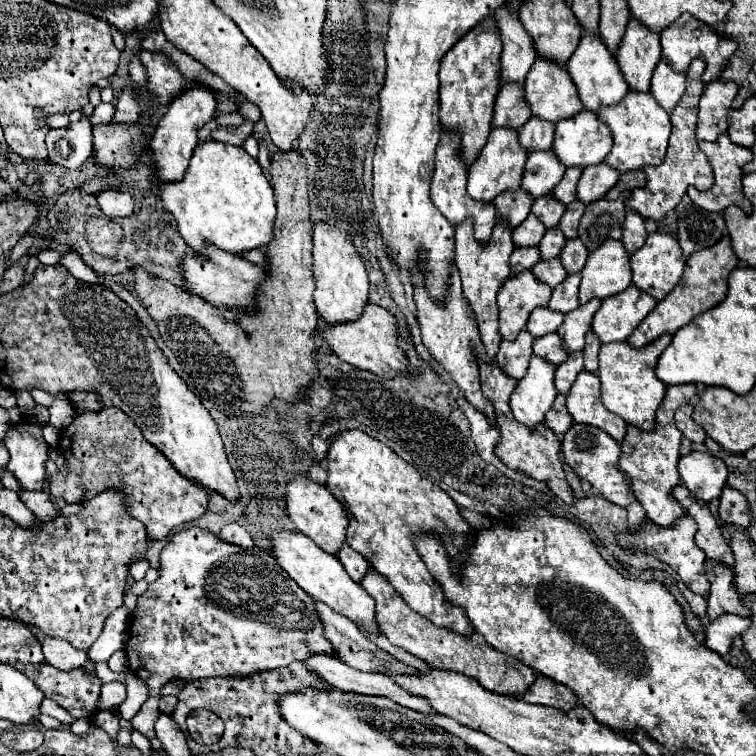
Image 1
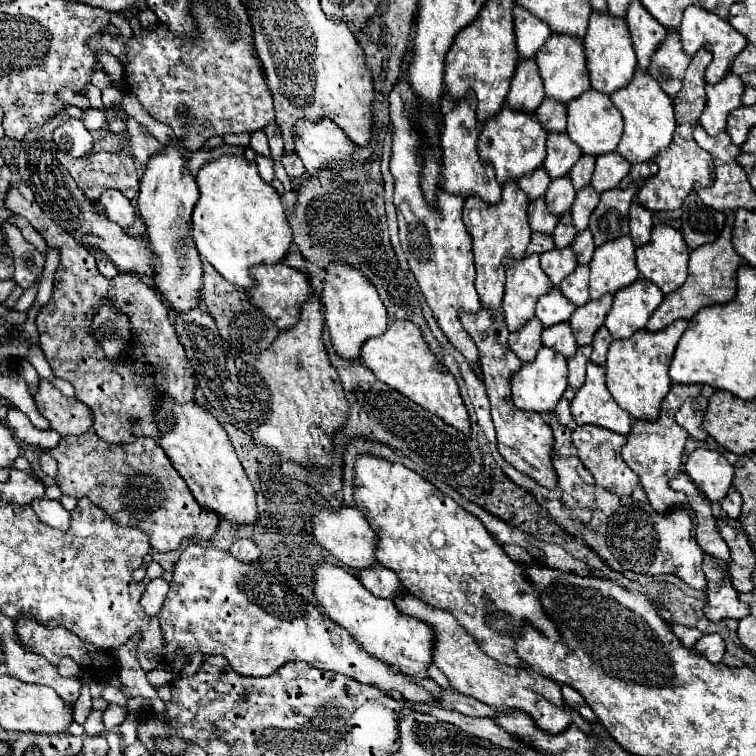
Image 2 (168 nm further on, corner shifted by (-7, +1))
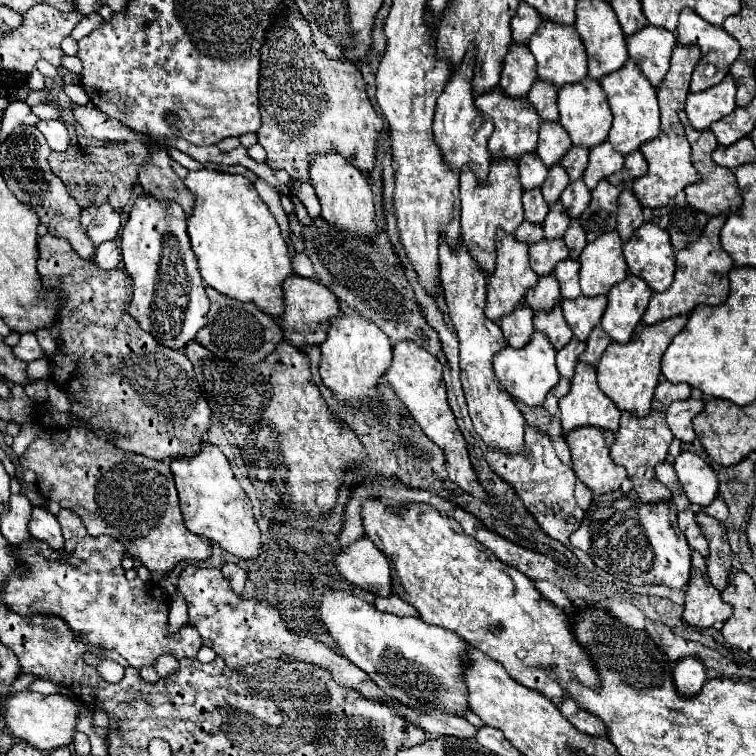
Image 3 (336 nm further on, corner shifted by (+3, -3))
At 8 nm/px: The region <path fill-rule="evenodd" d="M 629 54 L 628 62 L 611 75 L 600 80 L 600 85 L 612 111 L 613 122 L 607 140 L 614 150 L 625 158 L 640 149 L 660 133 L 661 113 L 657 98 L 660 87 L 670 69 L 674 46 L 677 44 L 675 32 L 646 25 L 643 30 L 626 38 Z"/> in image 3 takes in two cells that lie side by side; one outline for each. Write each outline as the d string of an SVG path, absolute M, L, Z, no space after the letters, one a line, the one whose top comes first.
M646 25L643 30L626 38L629 58L640 68L653 89L660 87L670 69L675 32Z
M629 58L619 71L606 75L599 83L612 111L613 122L607 140L614 150L625 158L639 150L643 143L656 139L661 128L657 89L652 88L632 59Z

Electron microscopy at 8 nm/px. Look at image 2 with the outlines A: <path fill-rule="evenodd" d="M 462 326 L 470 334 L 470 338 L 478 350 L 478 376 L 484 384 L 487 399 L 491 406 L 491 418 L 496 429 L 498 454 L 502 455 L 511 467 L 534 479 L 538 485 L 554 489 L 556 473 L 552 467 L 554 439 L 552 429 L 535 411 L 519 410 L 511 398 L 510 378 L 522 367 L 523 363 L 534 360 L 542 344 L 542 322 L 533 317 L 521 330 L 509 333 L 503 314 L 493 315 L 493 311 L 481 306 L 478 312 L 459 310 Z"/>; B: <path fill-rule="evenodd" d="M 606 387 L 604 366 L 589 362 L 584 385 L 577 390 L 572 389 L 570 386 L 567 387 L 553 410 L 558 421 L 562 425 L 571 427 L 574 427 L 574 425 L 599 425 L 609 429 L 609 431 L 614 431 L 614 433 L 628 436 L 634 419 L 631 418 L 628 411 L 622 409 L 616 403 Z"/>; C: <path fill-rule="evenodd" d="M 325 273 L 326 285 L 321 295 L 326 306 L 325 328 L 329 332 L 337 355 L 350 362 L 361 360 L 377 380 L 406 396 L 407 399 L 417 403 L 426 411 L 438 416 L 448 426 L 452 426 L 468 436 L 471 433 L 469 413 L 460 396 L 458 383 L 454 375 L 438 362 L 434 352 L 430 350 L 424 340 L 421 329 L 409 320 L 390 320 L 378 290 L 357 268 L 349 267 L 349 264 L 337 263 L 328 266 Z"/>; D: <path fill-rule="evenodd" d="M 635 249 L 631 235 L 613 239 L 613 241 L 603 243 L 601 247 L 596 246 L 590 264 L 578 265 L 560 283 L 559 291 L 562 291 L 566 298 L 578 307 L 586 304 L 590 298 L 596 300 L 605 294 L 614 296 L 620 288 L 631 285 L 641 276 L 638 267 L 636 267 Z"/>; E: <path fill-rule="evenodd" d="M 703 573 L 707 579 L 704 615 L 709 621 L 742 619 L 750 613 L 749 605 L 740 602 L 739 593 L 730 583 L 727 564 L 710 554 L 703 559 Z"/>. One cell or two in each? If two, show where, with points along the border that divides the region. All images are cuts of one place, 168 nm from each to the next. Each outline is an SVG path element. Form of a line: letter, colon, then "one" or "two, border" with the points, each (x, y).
A: two, border (510, 333), (508, 336), (509, 348), (522, 363)
B: two, border (576, 390), (570, 402), (571, 417), (575, 424)
C: two, border (391, 320), (384, 332), (369, 338), (360, 347), (359, 355), (361, 359)
D: two, border (589, 264), (588, 293), (591, 297)
E: one

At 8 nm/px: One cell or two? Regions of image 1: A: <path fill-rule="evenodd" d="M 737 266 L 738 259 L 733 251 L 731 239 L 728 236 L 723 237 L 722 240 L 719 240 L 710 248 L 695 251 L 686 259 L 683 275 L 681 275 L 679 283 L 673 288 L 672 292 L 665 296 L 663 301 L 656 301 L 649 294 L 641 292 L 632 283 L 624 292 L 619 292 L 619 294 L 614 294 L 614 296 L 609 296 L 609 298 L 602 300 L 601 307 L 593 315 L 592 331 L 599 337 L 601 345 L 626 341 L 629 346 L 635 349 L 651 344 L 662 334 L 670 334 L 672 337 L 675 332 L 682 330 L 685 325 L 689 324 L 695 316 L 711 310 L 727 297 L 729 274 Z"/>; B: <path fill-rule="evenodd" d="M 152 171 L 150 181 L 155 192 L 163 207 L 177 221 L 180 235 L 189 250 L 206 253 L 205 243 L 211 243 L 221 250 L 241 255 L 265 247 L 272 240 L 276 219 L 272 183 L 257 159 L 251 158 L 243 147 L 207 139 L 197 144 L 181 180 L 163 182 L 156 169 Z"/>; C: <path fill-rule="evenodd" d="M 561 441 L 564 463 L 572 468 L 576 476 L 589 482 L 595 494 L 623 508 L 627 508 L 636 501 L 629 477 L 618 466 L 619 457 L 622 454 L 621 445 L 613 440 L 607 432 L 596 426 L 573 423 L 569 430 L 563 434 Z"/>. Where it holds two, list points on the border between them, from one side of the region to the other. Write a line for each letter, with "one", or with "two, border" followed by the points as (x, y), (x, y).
A: two, border (658, 301), (634, 328), (626, 338), (626, 341)
B: one
C: one

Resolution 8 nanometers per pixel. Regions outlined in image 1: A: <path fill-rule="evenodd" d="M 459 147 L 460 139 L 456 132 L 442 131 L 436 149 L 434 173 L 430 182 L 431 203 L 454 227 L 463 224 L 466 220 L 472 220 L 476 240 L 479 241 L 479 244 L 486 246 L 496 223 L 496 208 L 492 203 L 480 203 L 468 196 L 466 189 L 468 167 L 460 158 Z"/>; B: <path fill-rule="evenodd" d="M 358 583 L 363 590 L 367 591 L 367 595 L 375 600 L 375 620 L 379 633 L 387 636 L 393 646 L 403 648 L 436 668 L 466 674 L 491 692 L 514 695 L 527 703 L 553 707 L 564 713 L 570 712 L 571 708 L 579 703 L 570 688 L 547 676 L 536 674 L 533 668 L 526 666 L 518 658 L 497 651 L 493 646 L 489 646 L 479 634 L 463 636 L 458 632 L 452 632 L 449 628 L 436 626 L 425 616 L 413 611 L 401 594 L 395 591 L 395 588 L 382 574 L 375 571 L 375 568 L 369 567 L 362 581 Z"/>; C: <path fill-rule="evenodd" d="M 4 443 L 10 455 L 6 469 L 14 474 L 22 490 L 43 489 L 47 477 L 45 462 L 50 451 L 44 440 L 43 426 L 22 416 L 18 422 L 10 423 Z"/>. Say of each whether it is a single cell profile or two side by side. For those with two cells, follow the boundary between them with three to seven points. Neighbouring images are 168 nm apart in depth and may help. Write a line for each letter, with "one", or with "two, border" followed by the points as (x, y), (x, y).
A: one
B: two, border (537, 674), (525, 690), (514, 695)
C: one

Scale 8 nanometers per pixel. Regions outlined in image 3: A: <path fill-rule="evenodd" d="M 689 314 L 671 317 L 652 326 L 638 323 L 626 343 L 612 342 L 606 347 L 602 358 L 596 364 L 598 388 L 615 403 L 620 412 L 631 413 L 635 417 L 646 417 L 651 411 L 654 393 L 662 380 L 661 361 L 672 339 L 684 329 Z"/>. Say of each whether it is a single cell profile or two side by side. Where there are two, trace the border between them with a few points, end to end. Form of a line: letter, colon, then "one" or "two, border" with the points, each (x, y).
A: one

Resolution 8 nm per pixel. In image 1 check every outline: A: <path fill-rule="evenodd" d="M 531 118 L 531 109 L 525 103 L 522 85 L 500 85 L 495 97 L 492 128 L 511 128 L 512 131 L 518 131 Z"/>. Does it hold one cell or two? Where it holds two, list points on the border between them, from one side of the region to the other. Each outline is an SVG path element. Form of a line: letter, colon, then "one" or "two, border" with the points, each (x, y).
A: one

